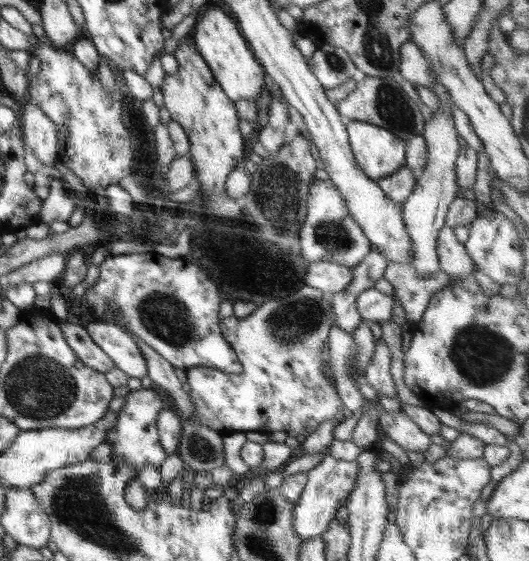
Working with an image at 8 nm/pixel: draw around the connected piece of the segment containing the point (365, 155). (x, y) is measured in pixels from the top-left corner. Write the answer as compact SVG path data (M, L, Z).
M351 120L346 124L349 143L362 172L372 180L390 176L405 166L405 142L385 128Z

